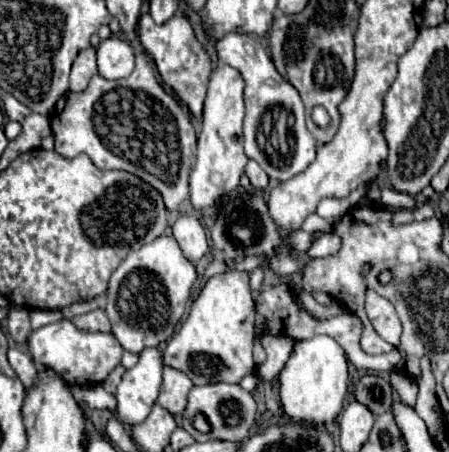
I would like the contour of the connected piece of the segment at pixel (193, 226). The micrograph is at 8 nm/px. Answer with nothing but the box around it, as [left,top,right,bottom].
[173,214,209,262]

